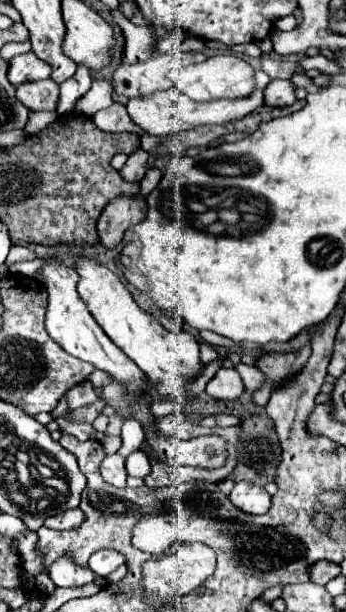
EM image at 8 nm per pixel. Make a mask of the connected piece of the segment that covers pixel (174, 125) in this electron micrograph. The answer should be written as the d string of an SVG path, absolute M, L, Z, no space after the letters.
M256 71L256 85L258 91L252 93L252 97L240 99L240 101L210 101L210 103L196 103L190 101L188 97L184 97L184 93L180 93L178 89L170 89L170 91L160 91L154 93L152 97L138 97L138 99L128 99L128 115L132 117L132 121L148 135L154 137L166 137L166 135L174 135L186 129L194 129L198 125L204 123L224 123L224 121L234 121L240 119L244 115L248 115L250 111L254 111L256 107L262 105L262 91L268 85L270 77L264 71Z

